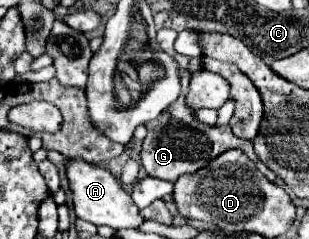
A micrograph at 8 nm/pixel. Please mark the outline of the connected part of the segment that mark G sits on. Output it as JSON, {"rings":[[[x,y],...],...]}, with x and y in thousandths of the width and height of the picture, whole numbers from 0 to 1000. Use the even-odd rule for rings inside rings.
{"rings":[[[528,117],[515,126],[508,142],[508,176],[521,192],[521,209],[547,218],[566,234],[566,251],[579,259],[579,301],[586,301],[586,351],[592,351],[592,377],[586,377],[586,402],[534,460],[521,469],[521,485],[508,485],[502,502],[489,502],[476,519],[476,569],[463,586],[463,619],[456,619],[456,686],[463,703],[476,711],[482,736],[495,745],[521,745],[521,753],[553,753],[566,762],[586,728],[605,728],[605,720],[631,720],[638,703],[657,703],[670,695],[696,653],[709,653],[715,636],[741,628],[741,619],[780,619],[812,669],[825,669],[832,703],[877,753],[890,762],[890,720],[871,711],[858,686],[845,686],[845,669],[832,669],[832,644],[819,636],[819,594],[812,586],[780,586],[767,569],[754,569],[748,536],[741,527],[676,527],[676,519],[657,519],[638,502],[638,477],[631,460],[605,452],[599,435],[599,402],[605,402],[605,377],[612,377],[612,335],[618,335],[618,301],[605,293],[612,276],[612,234],[586,234],[579,218],[566,218],[560,201],[560,176],[573,159],[573,134],[547,126],[547,117]]]}

